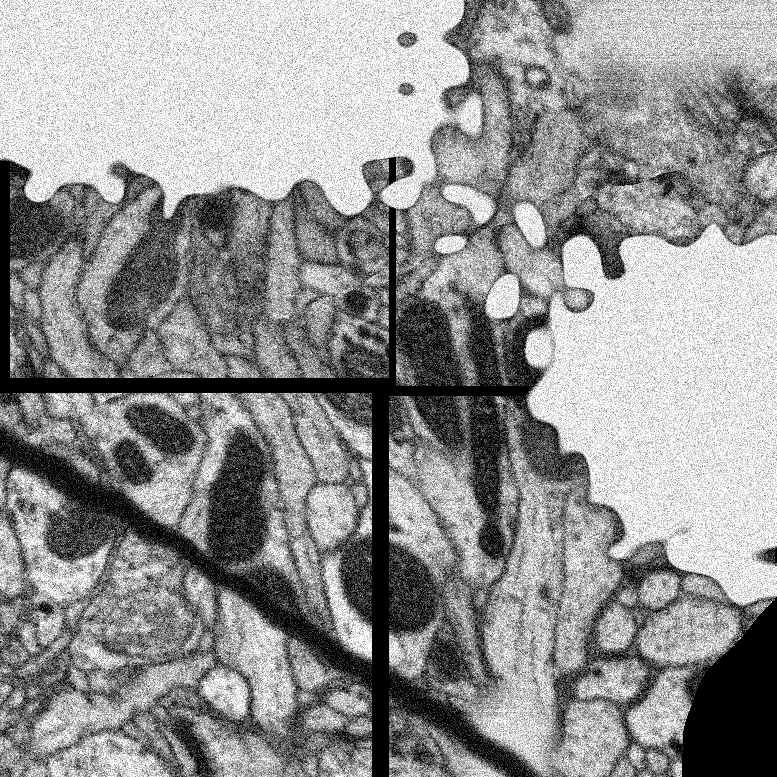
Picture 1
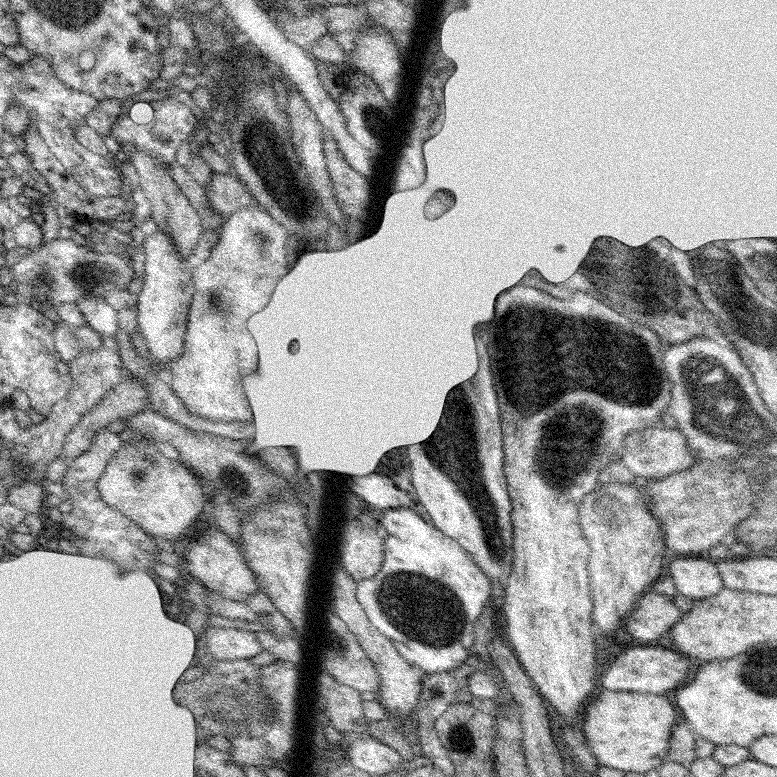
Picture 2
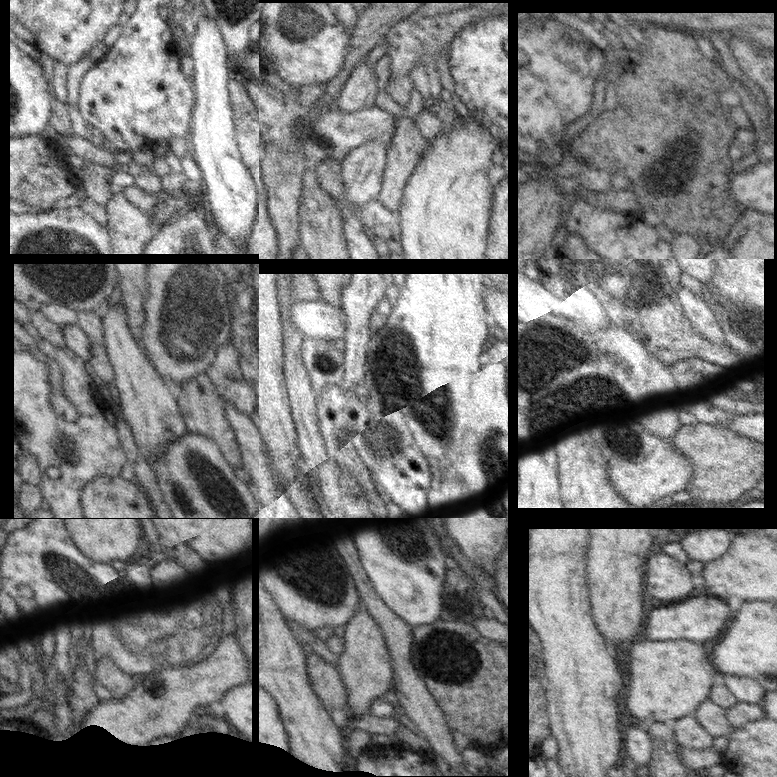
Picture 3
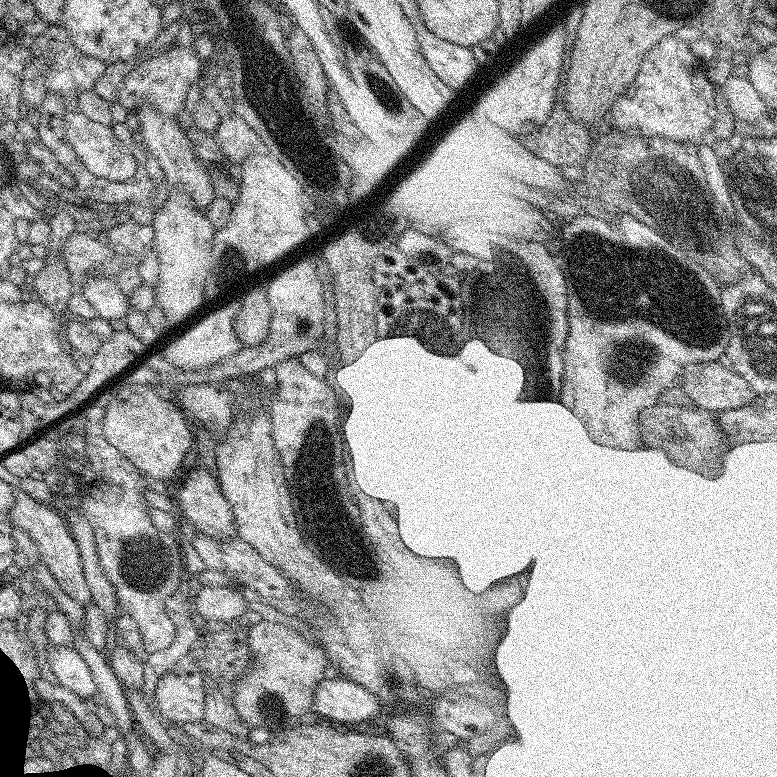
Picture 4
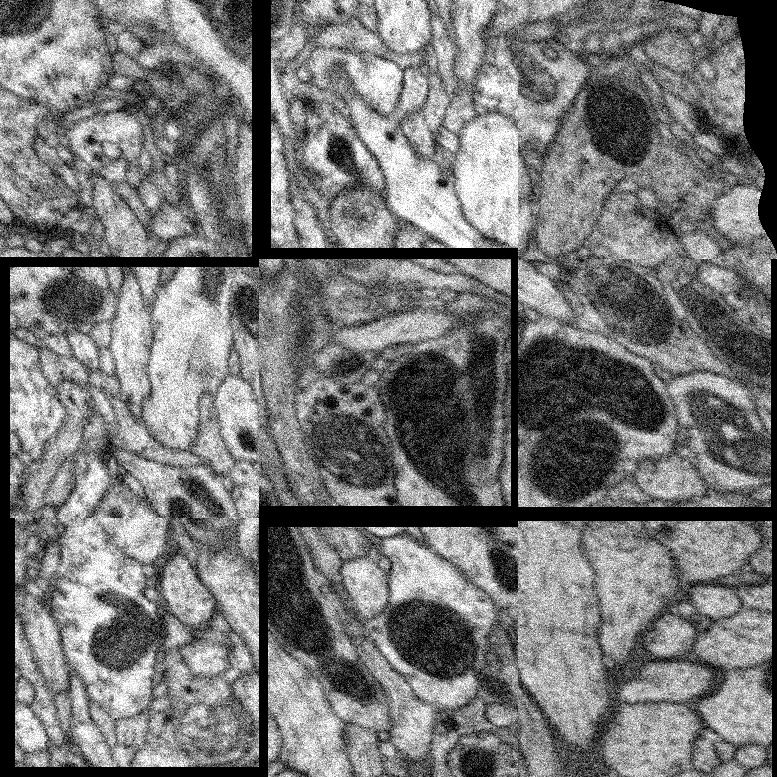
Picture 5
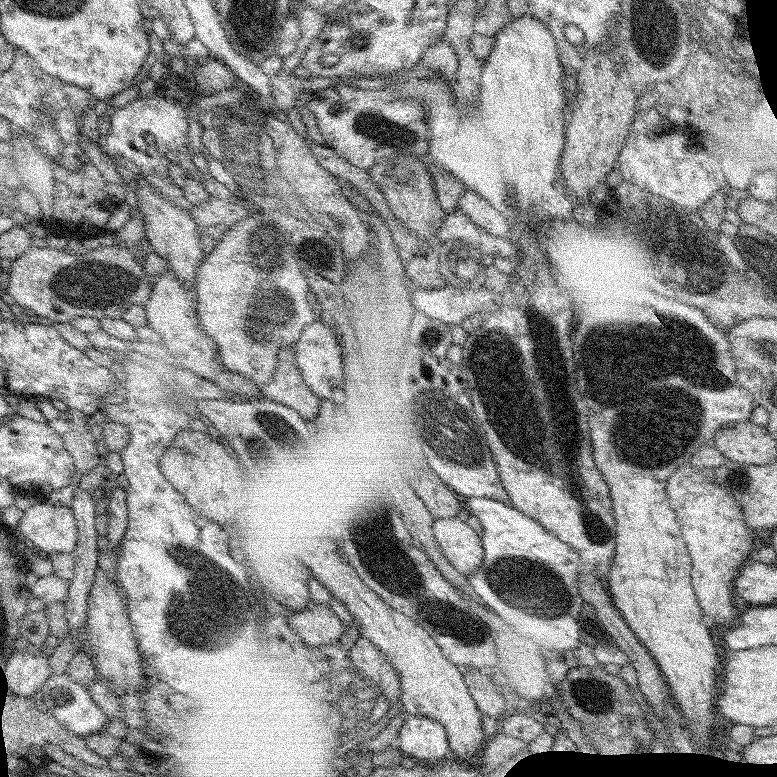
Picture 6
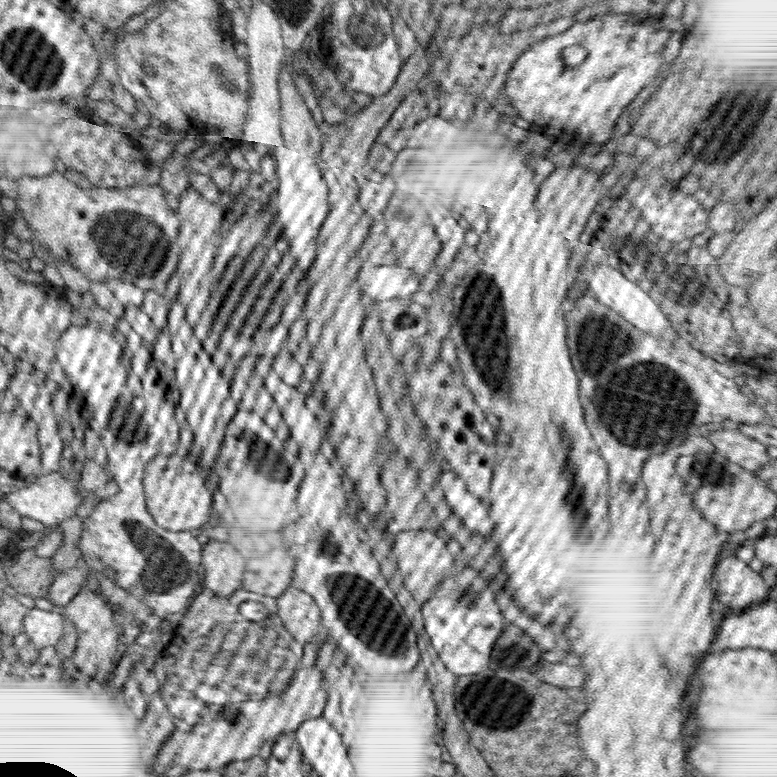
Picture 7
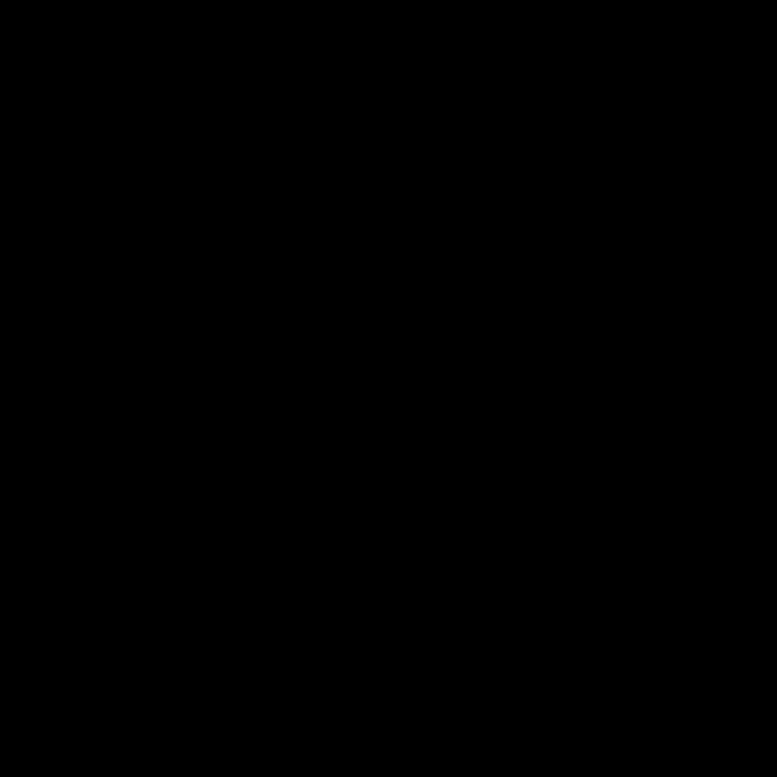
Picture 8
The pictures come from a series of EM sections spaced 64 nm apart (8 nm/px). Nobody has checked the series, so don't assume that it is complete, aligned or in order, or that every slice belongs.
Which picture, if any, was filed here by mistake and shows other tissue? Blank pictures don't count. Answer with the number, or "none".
none

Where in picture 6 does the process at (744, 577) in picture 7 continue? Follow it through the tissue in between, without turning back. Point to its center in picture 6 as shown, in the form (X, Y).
(761, 583)

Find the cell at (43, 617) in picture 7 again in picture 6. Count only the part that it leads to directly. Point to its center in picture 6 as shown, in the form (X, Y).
(71, 705)

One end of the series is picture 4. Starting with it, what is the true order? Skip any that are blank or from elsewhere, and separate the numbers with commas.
4, 2, 5, 6, 1, 3, 7

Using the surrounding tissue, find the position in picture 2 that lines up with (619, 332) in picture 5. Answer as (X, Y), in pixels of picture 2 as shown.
(616, 302)

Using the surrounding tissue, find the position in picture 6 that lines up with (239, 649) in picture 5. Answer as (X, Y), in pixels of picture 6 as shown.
(344, 622)

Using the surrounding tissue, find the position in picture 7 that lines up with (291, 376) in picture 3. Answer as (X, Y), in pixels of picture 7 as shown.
(368, 333)

